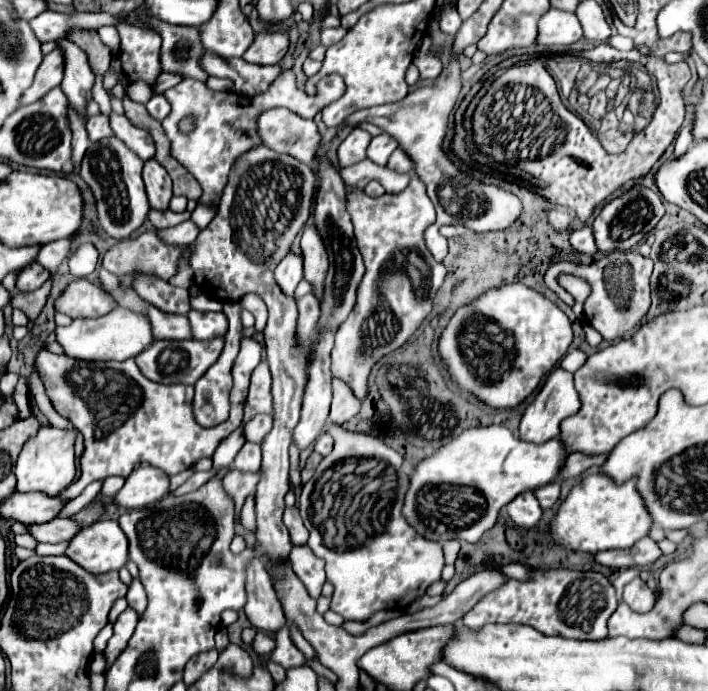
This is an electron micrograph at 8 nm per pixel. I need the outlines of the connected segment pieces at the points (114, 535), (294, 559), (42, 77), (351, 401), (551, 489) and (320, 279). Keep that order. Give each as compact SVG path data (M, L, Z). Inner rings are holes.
M100 520L70 540L66 556L92 574L120 570L128 560L128 538L116 520Z
M294 546L290 552L290 562L292 562L294 574L298 574L308 594L312 598L318 598L322 592L322 584L326 582L322 558L316 558L308 546Z
M56 48L48 56L44 56L42 64L36 70L36 78L34 78L32 86L22 94L20 106L28 106L32 102L38 102L38 98L48 94L52 88L60 86L62 72L64 72L64 58L62 58L62 52Z
M332 380L332 388L334 388L334 398L332 398L332 408L330 408L330 416L328 422L334 422L336 426L348 422L352 416L358 414L360 404L356 398L352 398L352 390L346 388L340 380Z
M558 482L546 484L544 488L538 488L534 494L536 494L542 510L548 510L548 508L552 508L552 506L558 502L558 498L560 498L560 484L558 484Z
M308 226L302 234L302 256L304 256L304 280L312 284L312 294L316 294L318 302L322 302L328 254L314 226Z

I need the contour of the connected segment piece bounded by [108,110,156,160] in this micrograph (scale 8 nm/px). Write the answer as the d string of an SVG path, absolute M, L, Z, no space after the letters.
M114 110L110 112L110 128L114 130L114 134L126 144L130 146L130 150L134 150L142 160L148 160L154 156L154 142L150 140L150 136L146 134L146 130L134 126L124 114L116 114Z

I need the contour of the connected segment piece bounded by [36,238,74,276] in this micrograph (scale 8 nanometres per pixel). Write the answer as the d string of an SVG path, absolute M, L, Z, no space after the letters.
M64 238L64 240L44 244L40 248L40 254L38 254L36 262L46 266L50 270L50 276L54 276L58 272L58 266L62 264L62 260L70 256L72 246L74 246L74 238Z

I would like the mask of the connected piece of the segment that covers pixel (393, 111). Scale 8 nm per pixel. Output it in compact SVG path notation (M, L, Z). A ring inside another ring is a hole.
M452 62L444 70L444 74L436 80L434 86L420 86L416 90L410 90L406 98L402 98L396 104L390 104L390 110L386 110L380 116L378 116L378 108L366 108L366 110L356 112L352 118L376 124L380 130L384 130L386 134L390 134L398 142L398 148L404 150L406 156L412 160L414 174L418 174L418 178L422 178L422 182L426 184L428 196L430 196L430 200L436 206L436 214L438 214L438 224L440 226L442 224L462 224L462 226L466 226L468 230L474 230L474 232L502 230L502 228L510 226L520 216L520 212L522 212L520 200L514 194L510 194L510 192L504 192L504 190L498 190L498 188L492 188L492 186L482 186L482 182L468 178L452 162L448 162L448 156L440 148L442 138L444 138L444 134L448 130L448 116L450 116L450 112L452 112L452 108L456 104L458 92L460 92L460 68L458 68L456 62Z

